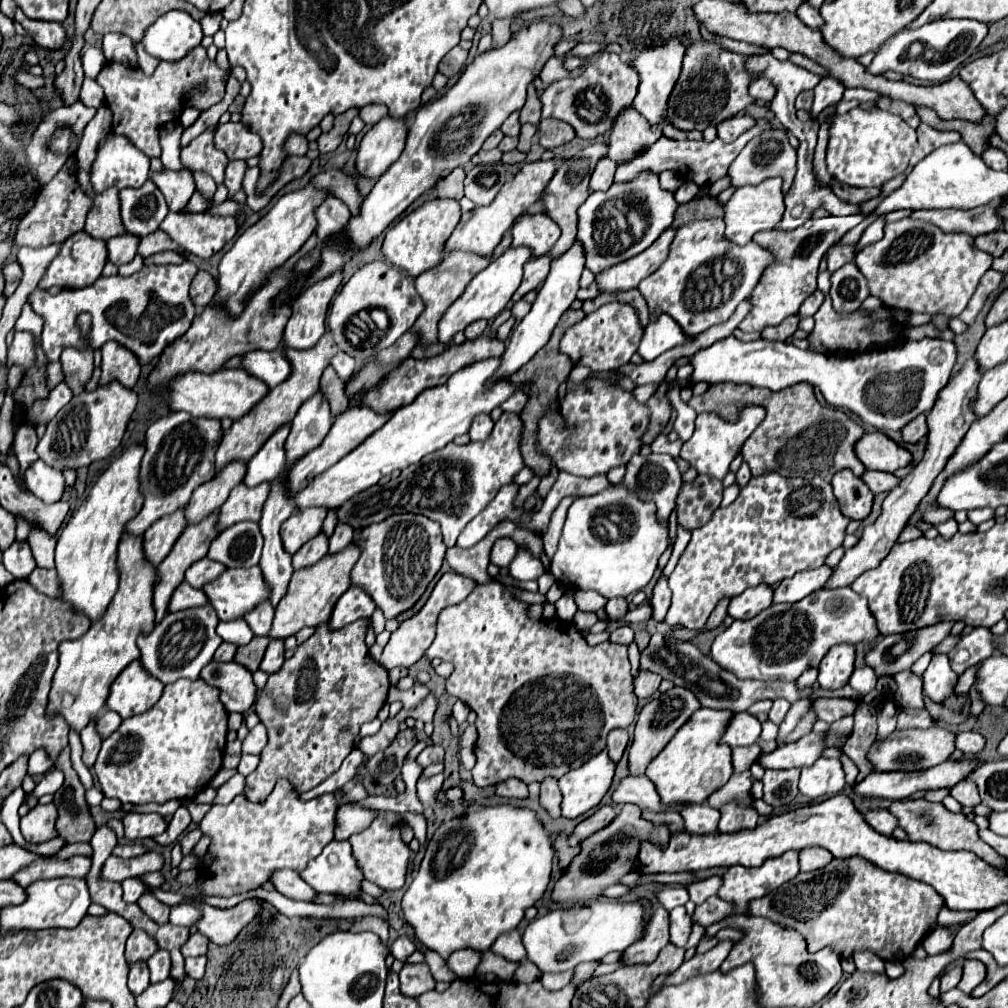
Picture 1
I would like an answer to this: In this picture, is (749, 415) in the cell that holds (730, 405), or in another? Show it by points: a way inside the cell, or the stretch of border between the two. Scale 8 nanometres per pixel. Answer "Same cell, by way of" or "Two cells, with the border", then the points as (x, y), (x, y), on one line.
Two cells, with the border (712, 411), (720, 411), (723, 418), (735, 422), (737, 420), (737, 412), (743, 406), (749, 404), (764, 406), (766, 408), (765, 419), (750, 435)

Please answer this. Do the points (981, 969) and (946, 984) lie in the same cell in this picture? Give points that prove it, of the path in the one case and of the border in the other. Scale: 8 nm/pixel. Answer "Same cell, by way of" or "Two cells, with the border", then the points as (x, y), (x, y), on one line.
Two cells, with the border (957, 987), (957, 984), (959, 984), (962, 978), (962, 963)

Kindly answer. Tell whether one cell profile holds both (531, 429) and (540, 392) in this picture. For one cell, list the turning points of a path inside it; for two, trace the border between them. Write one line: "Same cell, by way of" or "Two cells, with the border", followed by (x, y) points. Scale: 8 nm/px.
Same cell, by way of (535, 409)

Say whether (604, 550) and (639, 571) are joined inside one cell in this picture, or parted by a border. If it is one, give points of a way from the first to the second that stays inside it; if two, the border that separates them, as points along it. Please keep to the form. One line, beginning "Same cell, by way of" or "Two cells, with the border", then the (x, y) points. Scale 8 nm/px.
Same cell, by way of (621, 561)

